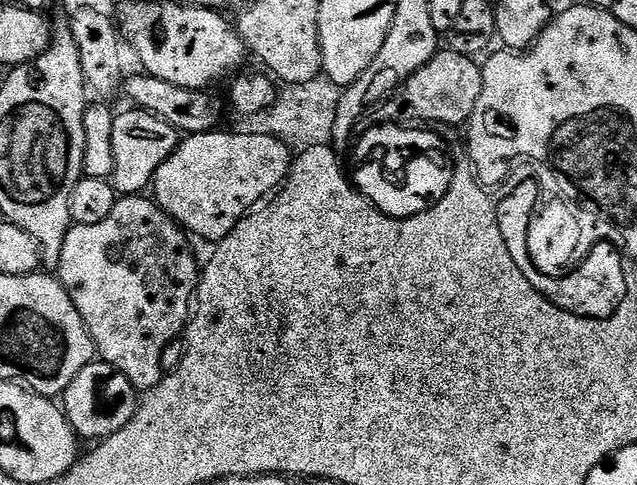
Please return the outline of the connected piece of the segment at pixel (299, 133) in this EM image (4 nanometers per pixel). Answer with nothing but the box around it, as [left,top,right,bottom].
[242,76,342,148]

